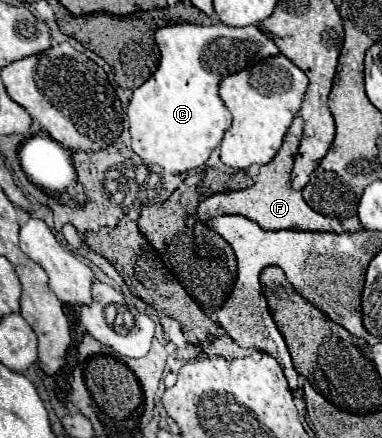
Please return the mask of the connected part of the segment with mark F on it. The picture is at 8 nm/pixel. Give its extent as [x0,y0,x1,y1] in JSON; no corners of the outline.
[197,115,361,233]

